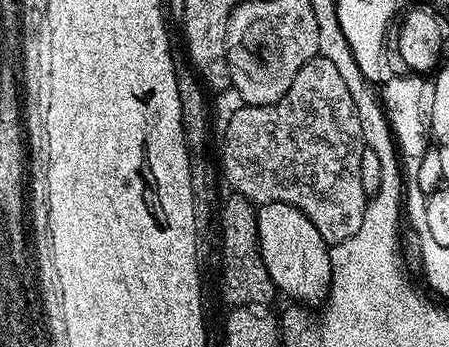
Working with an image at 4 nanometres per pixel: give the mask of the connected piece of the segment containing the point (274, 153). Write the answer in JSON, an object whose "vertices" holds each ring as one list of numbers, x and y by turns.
{"vertices":[[321,56,308,60,308,64,304,68,300,68,300,72,296,72,296,76,290,82,288,92,282,99,272,105,244,105,227,117,225,124,222,172,225,180,234,190,233,193,249,199,258,206,270,202,292,204,300,212,304,212,304,216,308,216,308,220,312,220,316,232,320,232,320,236,327,244,343,242,349,238,354,238,356,232,360,232,360,224,364,224,364,212,368,205,368,196,364,192,364,184,360,184,360,156,364,145,362,121,358,115,356,104,352,100,352,92,348,92,348,84,344,84,344,76,340,76,340,71,336,69,336,64,332,64,332,60]]}

